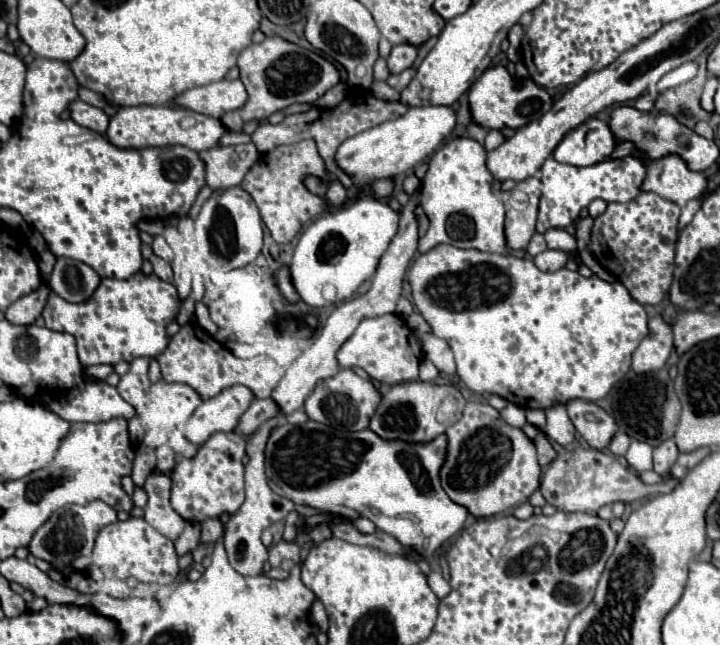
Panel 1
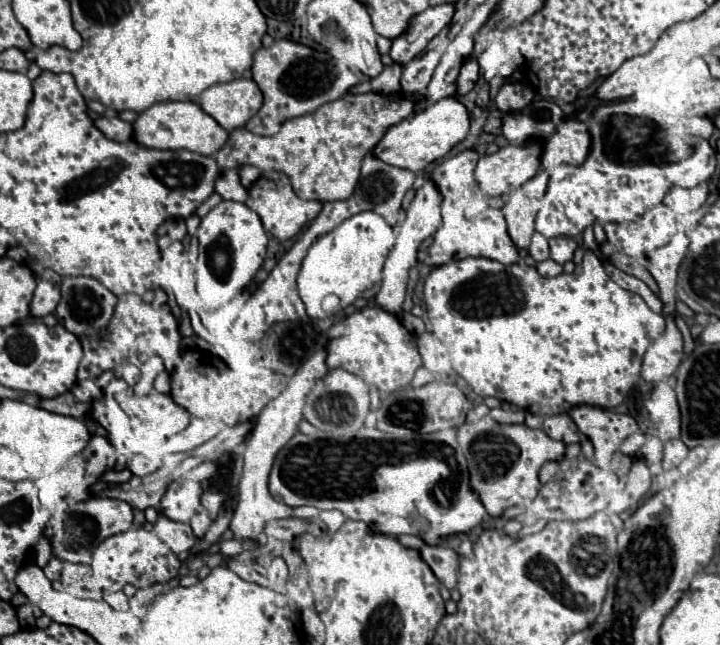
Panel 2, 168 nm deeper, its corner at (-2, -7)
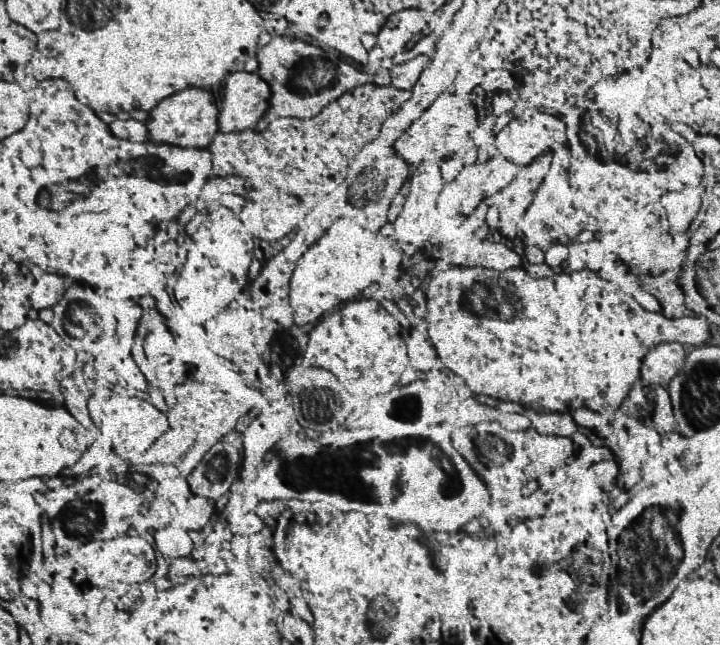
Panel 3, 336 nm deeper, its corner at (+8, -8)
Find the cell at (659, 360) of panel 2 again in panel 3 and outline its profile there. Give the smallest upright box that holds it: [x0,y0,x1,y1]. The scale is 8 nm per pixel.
[641,342,685,384]

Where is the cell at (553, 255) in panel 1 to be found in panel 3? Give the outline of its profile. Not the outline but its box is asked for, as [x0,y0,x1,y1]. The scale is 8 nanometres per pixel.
[525,264,555,278]

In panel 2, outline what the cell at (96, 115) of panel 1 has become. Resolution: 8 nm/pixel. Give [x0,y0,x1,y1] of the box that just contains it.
[95,117,135,141]

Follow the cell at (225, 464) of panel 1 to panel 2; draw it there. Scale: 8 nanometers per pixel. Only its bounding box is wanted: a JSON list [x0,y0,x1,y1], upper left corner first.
[159,479,203,523]

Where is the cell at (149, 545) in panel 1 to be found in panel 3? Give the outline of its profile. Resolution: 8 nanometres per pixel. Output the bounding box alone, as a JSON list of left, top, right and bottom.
[73,534,157,586]

